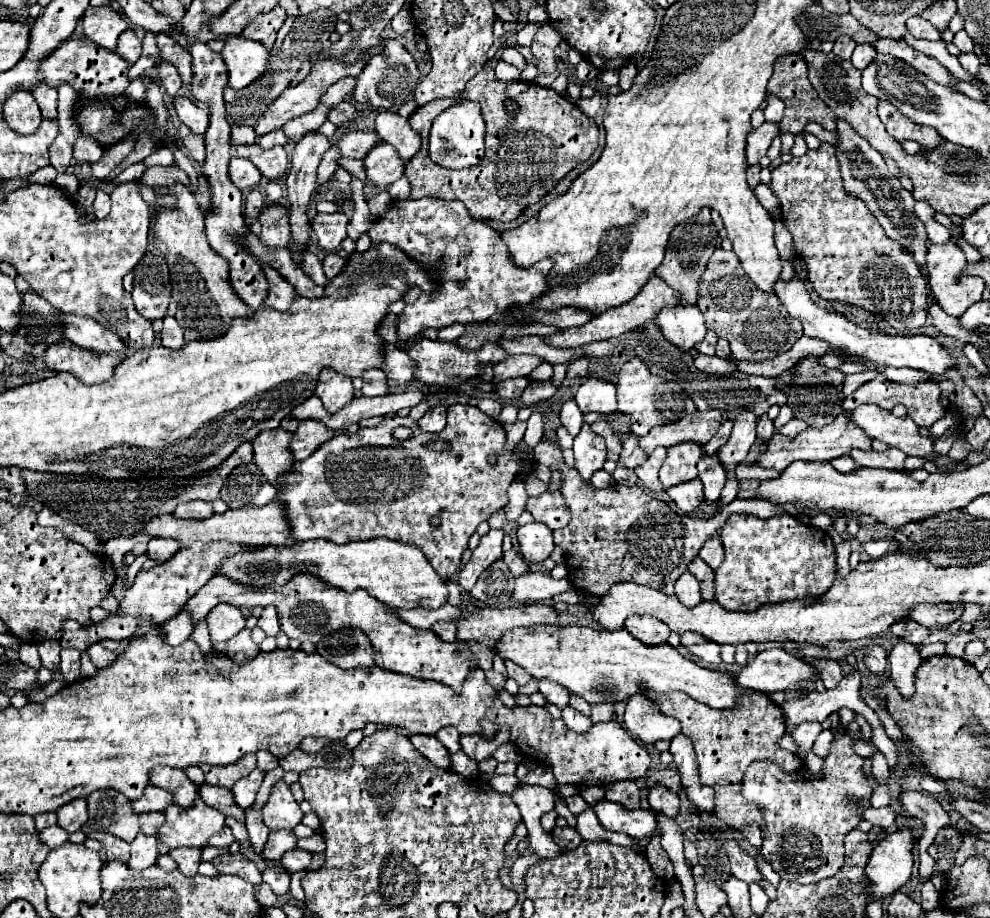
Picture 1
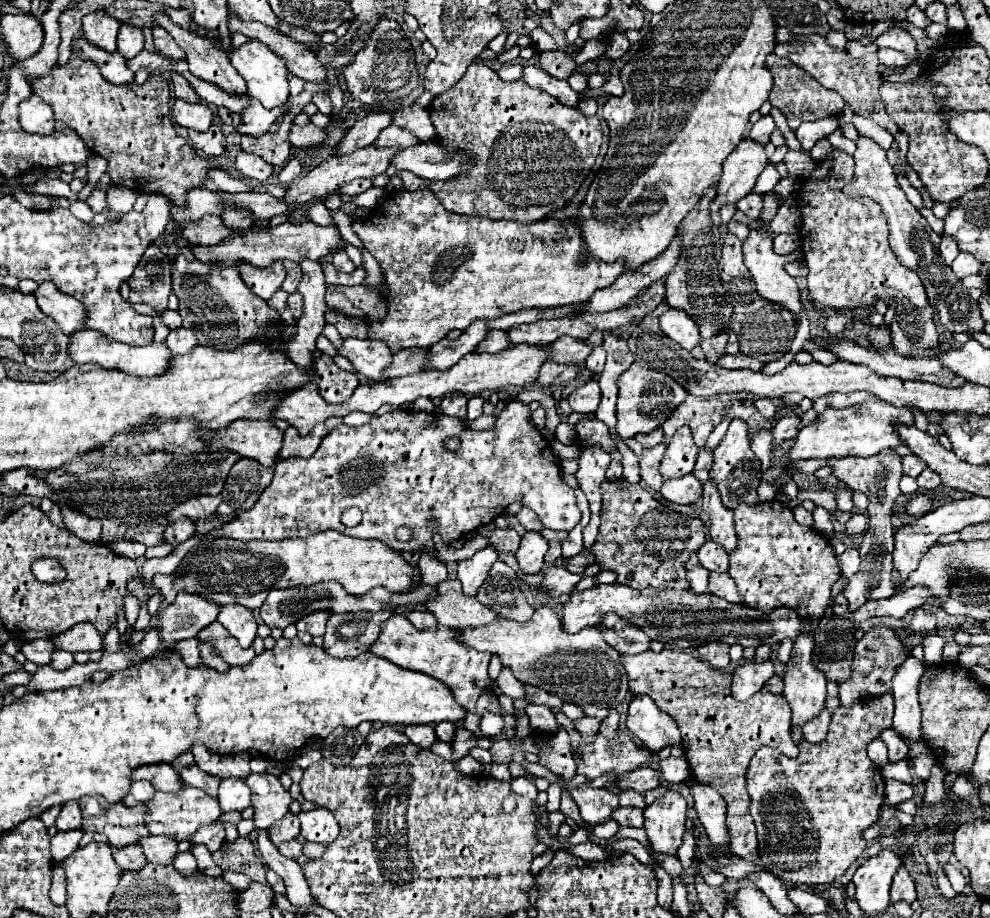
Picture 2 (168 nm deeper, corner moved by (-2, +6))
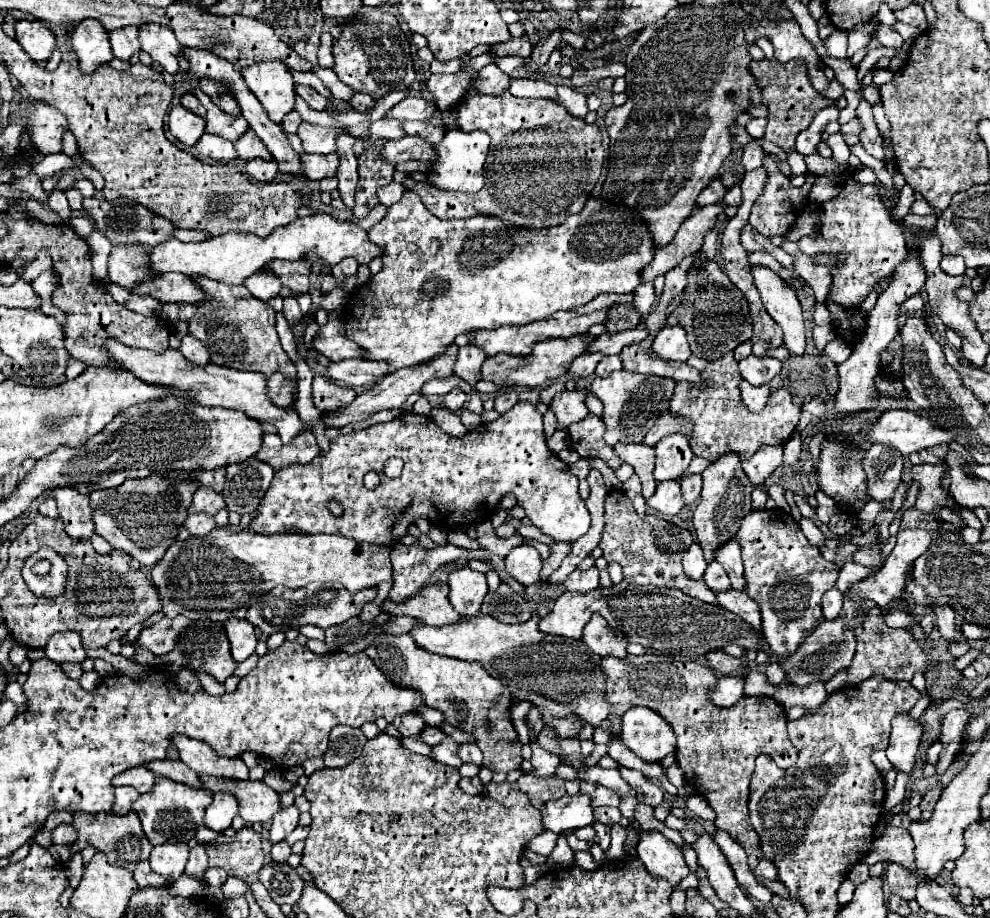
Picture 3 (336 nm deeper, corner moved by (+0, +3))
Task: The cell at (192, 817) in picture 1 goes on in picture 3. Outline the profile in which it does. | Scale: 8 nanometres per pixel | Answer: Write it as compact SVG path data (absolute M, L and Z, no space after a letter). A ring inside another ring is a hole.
M156 775L156 787L152 791L140 795L136 803L132 803L132 811L138 813L142 829L152 845L162 845L162 843L178 843L178 841L190 841L196 833L196 829L204 821L204 811L212 803L212 793L200 789L200 787L190 787L184 783L176 783L168 777Z

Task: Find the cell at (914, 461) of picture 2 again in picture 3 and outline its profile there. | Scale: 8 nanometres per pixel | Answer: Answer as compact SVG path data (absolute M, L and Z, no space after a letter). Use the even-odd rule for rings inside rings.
M946 463L936 465L914 465L912 479L918 481L920 491L916 499L916 509L924 515L936 515L940 509L948 507L948 491L942 487L942 477L948 471Z

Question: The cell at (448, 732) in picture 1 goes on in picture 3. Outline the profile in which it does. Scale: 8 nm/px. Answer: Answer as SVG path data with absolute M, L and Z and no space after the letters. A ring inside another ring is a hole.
M426 725L424 727L424 735L420 735L420 741L424 741L426 745L438 745L446 735L438 729L438 727L430 727Z

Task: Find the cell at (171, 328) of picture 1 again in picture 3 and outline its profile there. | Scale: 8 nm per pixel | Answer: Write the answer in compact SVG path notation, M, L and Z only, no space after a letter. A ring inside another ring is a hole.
M186 335L182 339L182 345L180 345L180 353L192 361L194 365L206 365L210 363L210 351L204 347L204 343L200 343L198 339L194 339L192 335Z

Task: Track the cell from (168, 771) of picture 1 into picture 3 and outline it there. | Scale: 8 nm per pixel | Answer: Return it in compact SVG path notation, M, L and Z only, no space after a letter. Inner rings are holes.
M144 765L132 767L132 769L116 775L116 779L112 779L112 785L114 787L118 787L118 785L130 785L138 793L148 793L154 787L154 773L148 767L144 767Z

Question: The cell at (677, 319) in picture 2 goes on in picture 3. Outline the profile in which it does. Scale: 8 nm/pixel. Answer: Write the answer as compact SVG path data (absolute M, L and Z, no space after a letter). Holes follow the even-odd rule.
M680 325L660 329L652 341L652 351L660 355L660 359L668 361L686 361L692 355L686 341L686 331Z

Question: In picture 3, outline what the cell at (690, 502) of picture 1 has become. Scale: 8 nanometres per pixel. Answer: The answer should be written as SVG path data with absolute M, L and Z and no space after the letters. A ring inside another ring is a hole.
M660 481L652 495L652 503L650 503L650 499L646 503L648 503L648 507L652 507L658 513L676 515L682 509L680 483L678 481Z

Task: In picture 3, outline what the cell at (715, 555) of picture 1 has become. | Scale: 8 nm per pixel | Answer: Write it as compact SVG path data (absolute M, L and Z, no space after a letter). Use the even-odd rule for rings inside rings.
M712 561L708 563L708 569L702 577L706 581L706 585L712 589L712 591L728 591L730 589L730 583L728 583L728 575L724 571L724 567L720 567L720 563Z

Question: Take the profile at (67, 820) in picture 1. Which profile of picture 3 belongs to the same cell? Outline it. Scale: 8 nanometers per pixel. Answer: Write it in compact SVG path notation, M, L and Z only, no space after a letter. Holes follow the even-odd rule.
M60 825L52 831L52 843L54 845L72 845L76 841L76 831L72 825Z

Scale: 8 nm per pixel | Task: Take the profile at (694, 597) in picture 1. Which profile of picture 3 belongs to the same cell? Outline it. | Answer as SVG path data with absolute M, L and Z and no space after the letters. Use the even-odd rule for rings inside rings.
M692 543L690 549L684 553L682 565L684 565L686 575L690 575L692 579L702 579L702 575L706 571L706 561L704 561L704 555L702 555L702 549L698 547L698 543Z

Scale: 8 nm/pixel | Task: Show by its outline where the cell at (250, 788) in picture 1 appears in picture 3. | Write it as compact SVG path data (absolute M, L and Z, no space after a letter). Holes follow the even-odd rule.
M214 793L214 801L212 805L208 805L204 813L204 827L224 833L232 825L232 819L236 813L238 813L236 797L228 793Z

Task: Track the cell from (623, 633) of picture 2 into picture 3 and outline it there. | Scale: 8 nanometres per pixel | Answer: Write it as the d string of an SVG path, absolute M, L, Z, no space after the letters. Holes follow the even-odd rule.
M592 615L592 619L584 627L582 635L584 645L590 653L600 657L626 657L626 639L618 637L610 631L606 625L606 619L602 615Z

